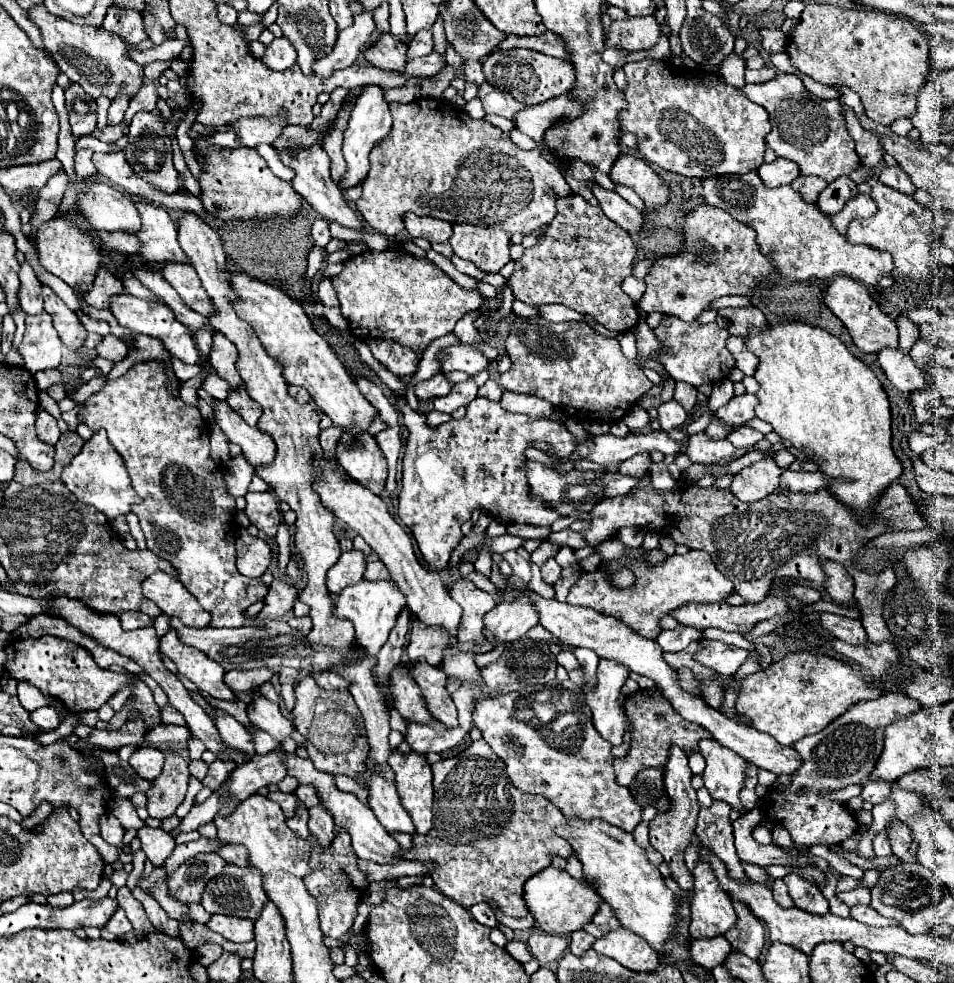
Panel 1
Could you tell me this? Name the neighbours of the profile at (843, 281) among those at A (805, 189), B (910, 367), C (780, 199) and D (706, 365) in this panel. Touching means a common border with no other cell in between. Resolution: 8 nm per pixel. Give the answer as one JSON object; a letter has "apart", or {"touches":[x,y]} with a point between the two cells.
{"A":"apart","B":{"touches":[886,347]},"C":{"touches":[854,279]},"D":"apart"}

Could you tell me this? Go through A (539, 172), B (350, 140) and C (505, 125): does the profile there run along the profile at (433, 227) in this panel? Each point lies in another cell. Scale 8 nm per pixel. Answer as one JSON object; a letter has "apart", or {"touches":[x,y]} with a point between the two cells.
{"A":{"touches":[424,215]},"B":"apart","C":"apart"}

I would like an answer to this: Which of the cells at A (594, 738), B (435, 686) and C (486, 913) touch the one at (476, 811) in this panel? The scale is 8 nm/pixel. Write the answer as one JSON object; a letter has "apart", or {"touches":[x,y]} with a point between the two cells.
{"A":{"touches":[517,787]},"B":"apart","C":{"touches":[476,903]}}

